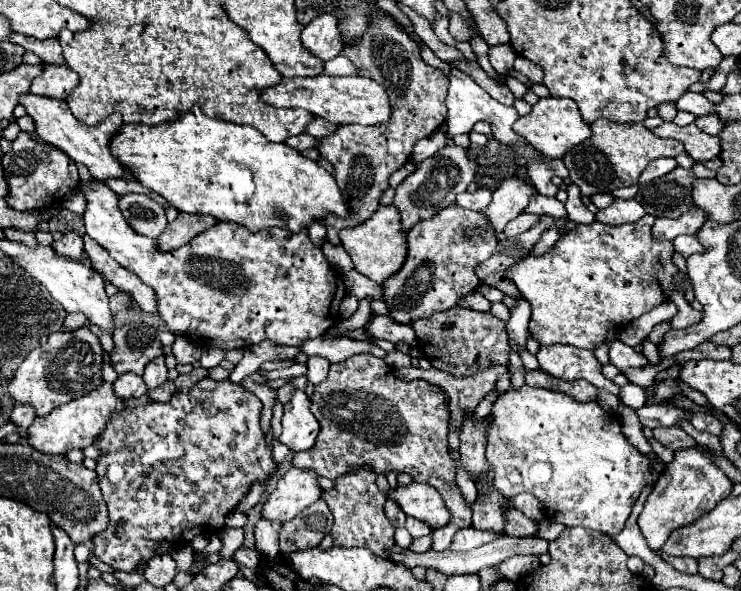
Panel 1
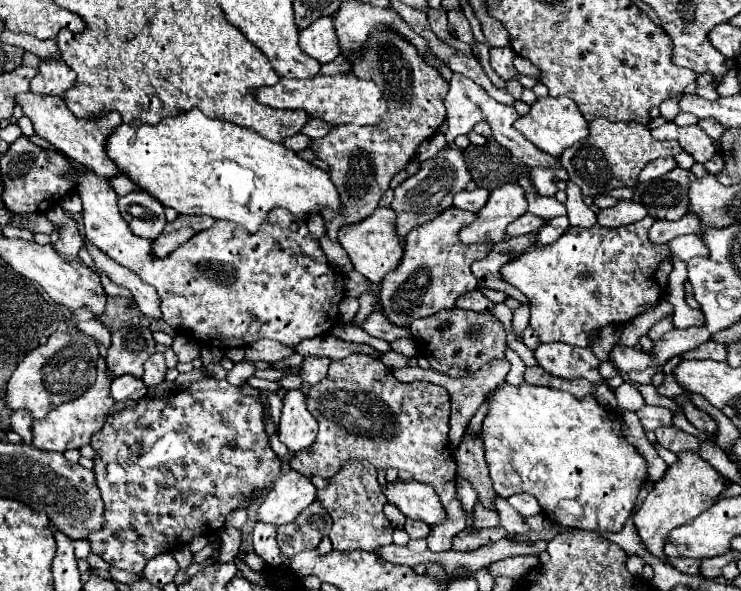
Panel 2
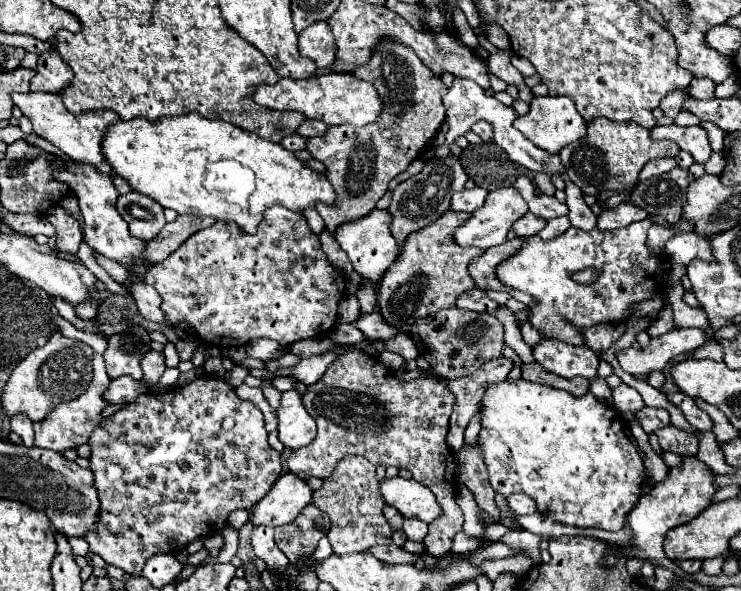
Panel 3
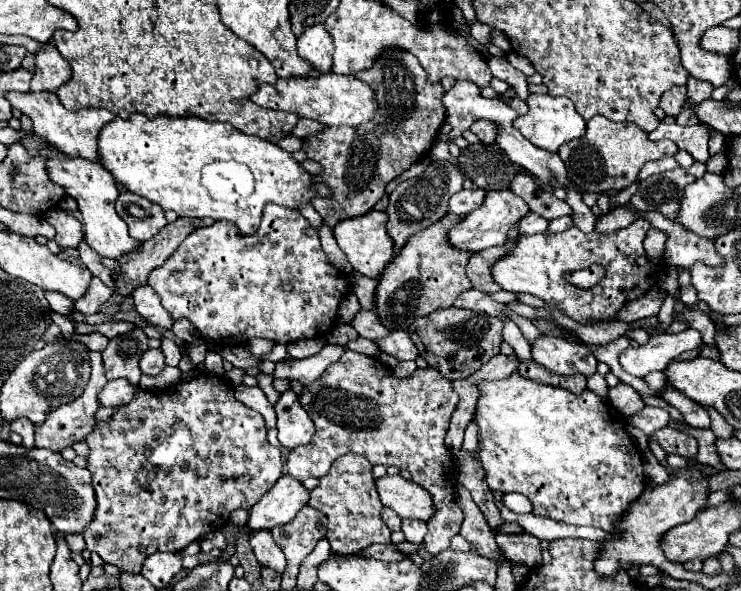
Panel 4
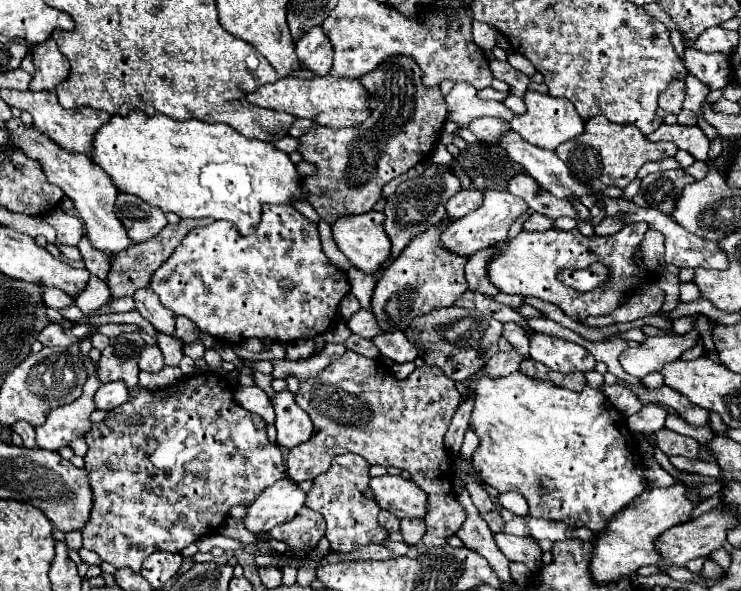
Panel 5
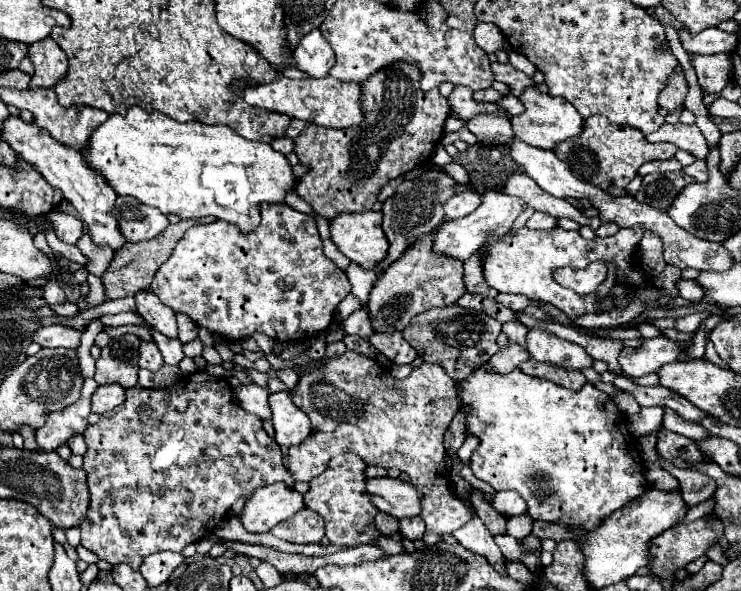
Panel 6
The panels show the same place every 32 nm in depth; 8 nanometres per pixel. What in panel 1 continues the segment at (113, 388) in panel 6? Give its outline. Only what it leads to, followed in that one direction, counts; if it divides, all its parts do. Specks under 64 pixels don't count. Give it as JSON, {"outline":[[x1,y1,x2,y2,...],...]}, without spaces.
{"outline":[[134,372,122,374,114,382,114,392,120,398,140,398,144,394,144,380,142,380,142,376,138,376]]}

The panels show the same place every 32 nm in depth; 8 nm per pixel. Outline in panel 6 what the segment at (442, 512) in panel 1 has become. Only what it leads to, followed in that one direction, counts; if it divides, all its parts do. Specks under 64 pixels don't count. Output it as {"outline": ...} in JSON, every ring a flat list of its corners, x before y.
{"outline":[[388,476,370,478,368,492,380,512,388,512,398,520,422,514,422,494,410,482]]}

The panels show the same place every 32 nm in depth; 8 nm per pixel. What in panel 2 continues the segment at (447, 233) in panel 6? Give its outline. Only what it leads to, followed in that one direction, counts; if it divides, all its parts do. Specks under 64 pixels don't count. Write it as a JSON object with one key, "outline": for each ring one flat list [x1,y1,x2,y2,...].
{"outline":[[506,182,490,192,488,204,480,210,478,220,460,232,460,240,474,244,478,240,502,242,506,226,522,216,528,208,526,190,518,182]]}

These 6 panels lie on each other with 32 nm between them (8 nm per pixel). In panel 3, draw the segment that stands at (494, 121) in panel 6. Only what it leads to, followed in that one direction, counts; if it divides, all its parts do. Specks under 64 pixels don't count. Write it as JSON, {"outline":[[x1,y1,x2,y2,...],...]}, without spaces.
{"outline":[[480,120,474,124,472,132,476,132,484,142,490,142,492,140,492,126,486,122,486,120]]}

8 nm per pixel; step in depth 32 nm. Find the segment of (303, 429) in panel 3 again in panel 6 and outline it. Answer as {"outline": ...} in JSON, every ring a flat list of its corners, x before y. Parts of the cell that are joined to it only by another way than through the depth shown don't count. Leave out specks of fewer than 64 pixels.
{"outline":[[288,390,270,394,270,408,274,414,272,418,276,430,274,440,280,446,294,446,310,436,312,424,308,422,308,416,300,408,296,408]]}

